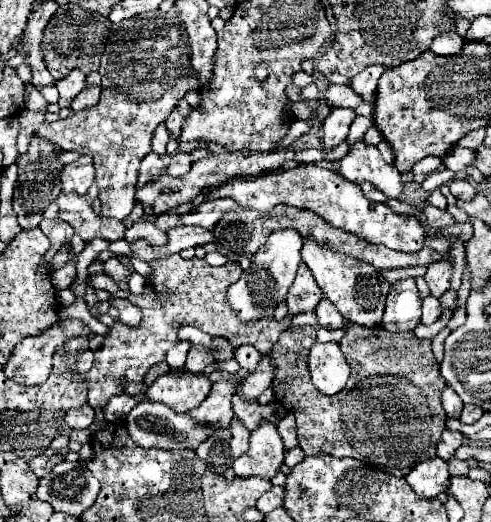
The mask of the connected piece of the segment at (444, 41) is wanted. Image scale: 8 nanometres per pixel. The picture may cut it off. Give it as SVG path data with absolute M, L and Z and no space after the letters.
M444 32L444 34L436 36L430 50L438 56L454 56L454 54L462 52L462 46L464 46L464 40L456 32Z

